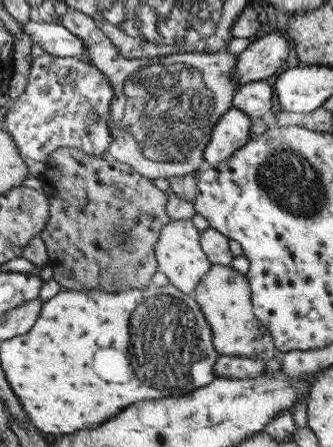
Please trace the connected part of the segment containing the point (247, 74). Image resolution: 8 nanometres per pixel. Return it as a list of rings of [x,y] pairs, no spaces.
[[[279,32],[258,38],[239,54],[230,77],[239,87],[251,81],[265,79],[283,67],[287,58],[287,42]]]

